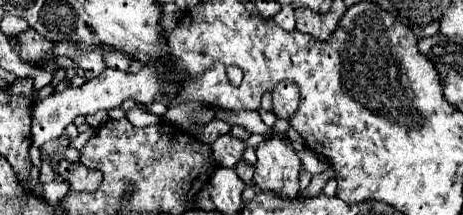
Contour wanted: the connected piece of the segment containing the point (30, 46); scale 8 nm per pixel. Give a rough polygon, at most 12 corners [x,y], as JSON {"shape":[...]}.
{"shape":[[33,29],[17,35],[19,57],[37,65],[53,49]]}

